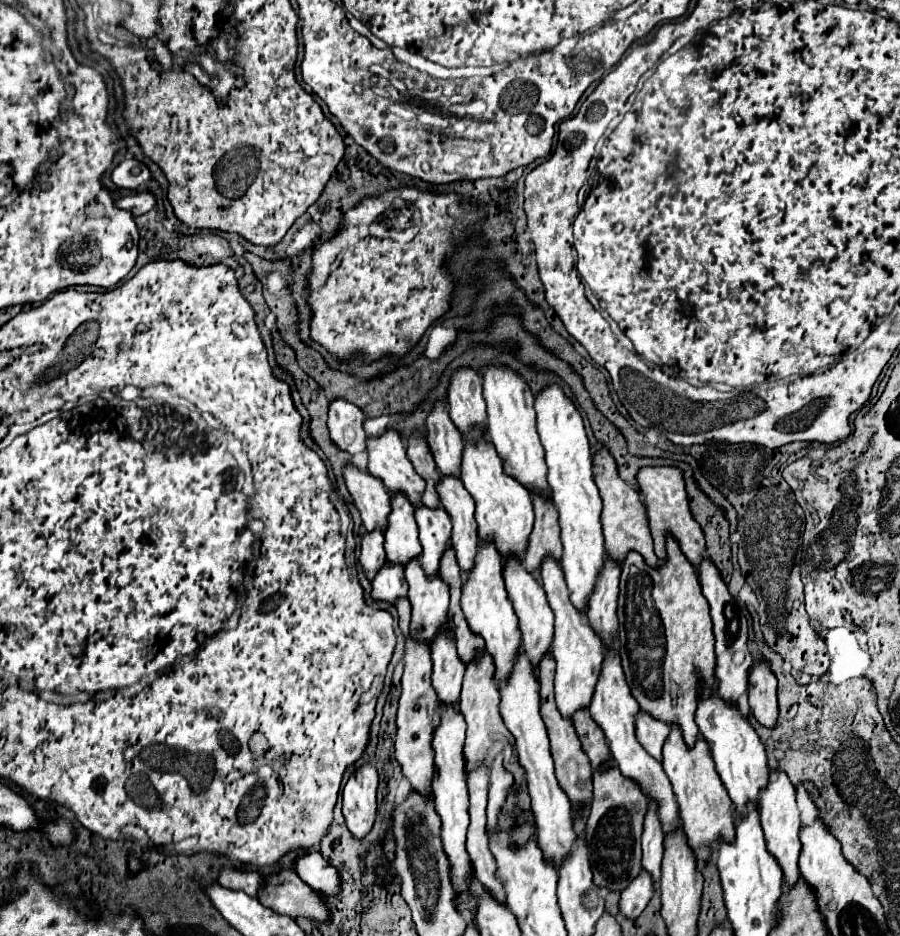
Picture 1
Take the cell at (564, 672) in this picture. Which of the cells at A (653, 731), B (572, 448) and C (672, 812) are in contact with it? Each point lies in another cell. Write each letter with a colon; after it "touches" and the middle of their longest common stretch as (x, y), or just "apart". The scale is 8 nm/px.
A: apart
B: touches (568, 589)
C: touches (598, 676)

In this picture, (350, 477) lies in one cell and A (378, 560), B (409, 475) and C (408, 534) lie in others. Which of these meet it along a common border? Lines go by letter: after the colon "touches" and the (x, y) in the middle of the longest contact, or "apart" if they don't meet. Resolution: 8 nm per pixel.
A: touches (375, 529)
B: touches (378, 479)
C: touches (389, 511)

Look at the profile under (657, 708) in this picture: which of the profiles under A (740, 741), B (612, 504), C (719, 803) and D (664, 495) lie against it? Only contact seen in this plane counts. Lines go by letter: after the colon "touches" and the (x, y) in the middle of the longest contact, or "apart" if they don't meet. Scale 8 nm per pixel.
A: touches (694, 715)
B: touches (642, 557)
C: touches (682, 735)
D: touches (679, 546)

